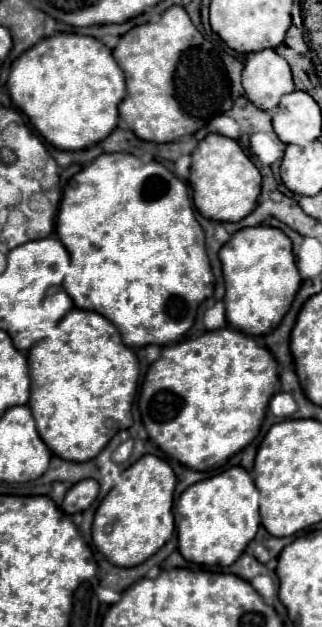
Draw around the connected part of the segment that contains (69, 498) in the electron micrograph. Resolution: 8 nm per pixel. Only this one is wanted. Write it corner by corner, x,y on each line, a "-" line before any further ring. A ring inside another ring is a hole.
81,480
73,488
67,490
61,508
69,516
77,514
77,512
83,512
83,510
87,510
95,502
97,494
99,494
97,480

